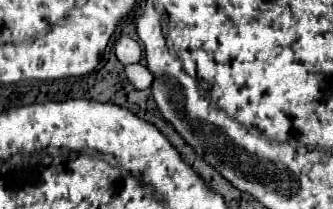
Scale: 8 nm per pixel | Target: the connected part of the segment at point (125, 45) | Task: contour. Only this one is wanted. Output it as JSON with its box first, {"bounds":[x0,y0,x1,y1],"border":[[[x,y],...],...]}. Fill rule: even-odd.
{"bounds":[114,36,142,64],"border":[[[120,36],[120,40],[116,42],[116,48],[114,48],[118,60],[122,64],[134,64],[134,62],[140,62],[140,56],[142,56],[142,50],[140,50],[140,44],[136,40],[132,40],[130,36]]]}

